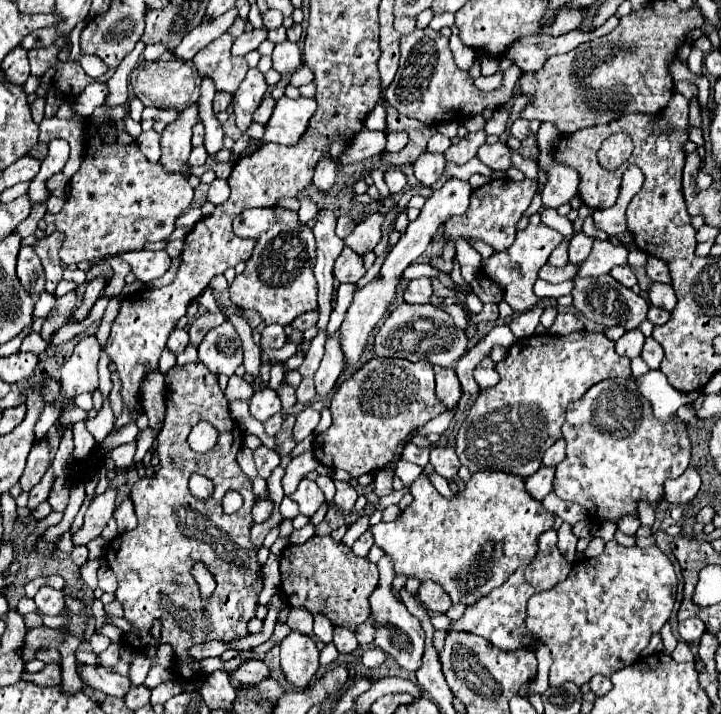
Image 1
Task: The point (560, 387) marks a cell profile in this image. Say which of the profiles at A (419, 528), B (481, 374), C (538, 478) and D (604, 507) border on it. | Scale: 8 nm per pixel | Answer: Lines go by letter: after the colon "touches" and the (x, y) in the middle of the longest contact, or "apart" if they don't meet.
A: touches (501, 471)
B: touches (497, 382)
C: touches (533, 472)
D: touches (584, 393)

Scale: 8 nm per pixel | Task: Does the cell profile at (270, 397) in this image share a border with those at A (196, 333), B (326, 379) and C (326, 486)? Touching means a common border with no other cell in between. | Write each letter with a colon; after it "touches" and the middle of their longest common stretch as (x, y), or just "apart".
A: apart
B: apart
C: apart

